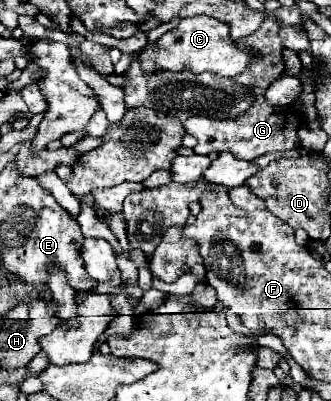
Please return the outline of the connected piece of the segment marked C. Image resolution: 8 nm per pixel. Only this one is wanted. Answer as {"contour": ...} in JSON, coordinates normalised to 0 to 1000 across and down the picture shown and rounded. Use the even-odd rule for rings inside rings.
{"contour":[[[571,42],[541,57],[541,67],[505,77],[474,107],[450,107],[420,132],[420,162],[432,182],[480,182],[480,177],[577,177],[577,182],[650,182],[662,192],[710,192],[722,187],[752,157],[764,137],[734,127],[710,112],[692,92],[692,67],[674,52],[650,52],[644,42]]]}

